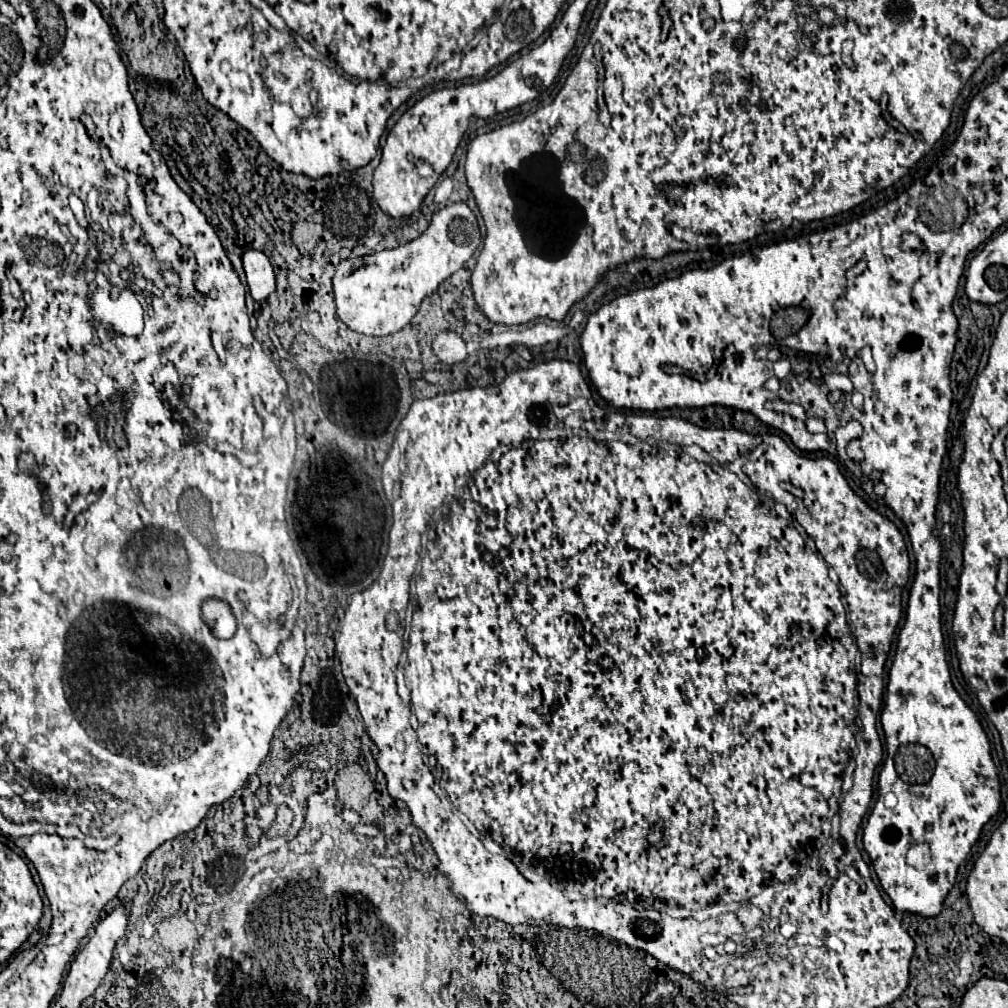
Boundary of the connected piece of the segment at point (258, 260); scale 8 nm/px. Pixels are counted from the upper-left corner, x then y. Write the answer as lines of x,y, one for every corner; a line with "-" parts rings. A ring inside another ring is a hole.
249,249
243,253
243,269
251,297
255,301
265,301
275,291
275,273
269,257
261,251

